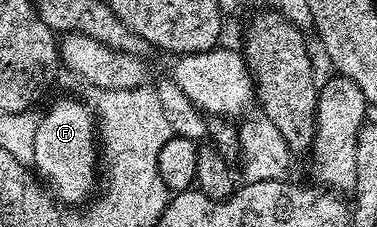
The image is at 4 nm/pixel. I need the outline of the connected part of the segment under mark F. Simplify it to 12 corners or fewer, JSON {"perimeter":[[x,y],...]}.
{"perimeter":[[81,100],[38,119],[32,167],[58,197],[99,184],[99,124]]}

